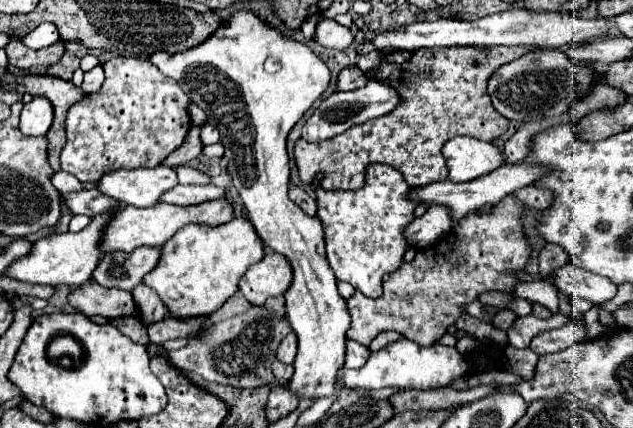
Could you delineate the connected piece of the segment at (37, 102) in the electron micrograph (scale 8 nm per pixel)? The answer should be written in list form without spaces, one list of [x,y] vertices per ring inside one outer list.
[[[34,97],[30,103],[24,103],[20,115],[20,131],[24,135],[46,135],[52,125],[52,103],[46,97]]]

